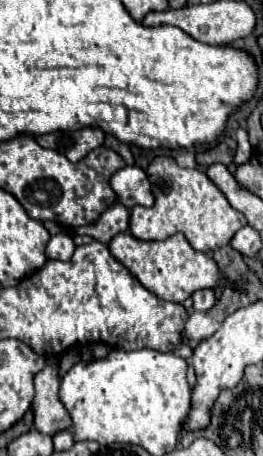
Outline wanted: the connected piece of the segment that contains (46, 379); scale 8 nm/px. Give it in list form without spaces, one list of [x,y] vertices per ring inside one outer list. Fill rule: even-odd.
[[[50,357],[42,371],[34,377],[34,401],[32,401],[32,413],[34,413],[34,429],[40,433],[54,435],[66,427],[70,427],[70,417],[64,405],[58,399],[58,387],[60,387],[60,373],[58,373],[58,357]]]

